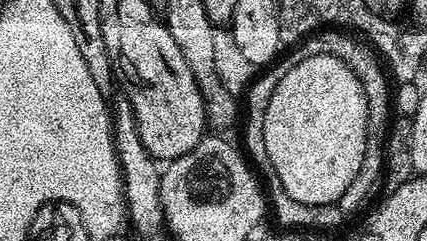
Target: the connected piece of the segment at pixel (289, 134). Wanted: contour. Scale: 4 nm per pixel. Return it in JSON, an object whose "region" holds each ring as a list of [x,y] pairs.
{"region":[[[319,54],[311,57],[310,60],[299,62],[295,68],[289,70],[287,74],[283,74],[279,86],[275,86],[275,94],[271,94],[271,102],[267,102],[267,114],[263,118],[263,142],[267,145],[267,158],[271,158],[271,166],[275,166],[275,174],[279,174],[279,182],[283,186],[283,190],[287,194],[291,194],[291,198],[295,202],[303,202],[311,206],[337,203],[337,199],[347,190],[347,186],[351,186],[351,182],[355,182],[355,174],[359,174],[359,170],[363,166],[365,139],[368,136],[367,98],[363,94],[363,86],[349,67],[339,58],[331,58],[331,54]]]}

